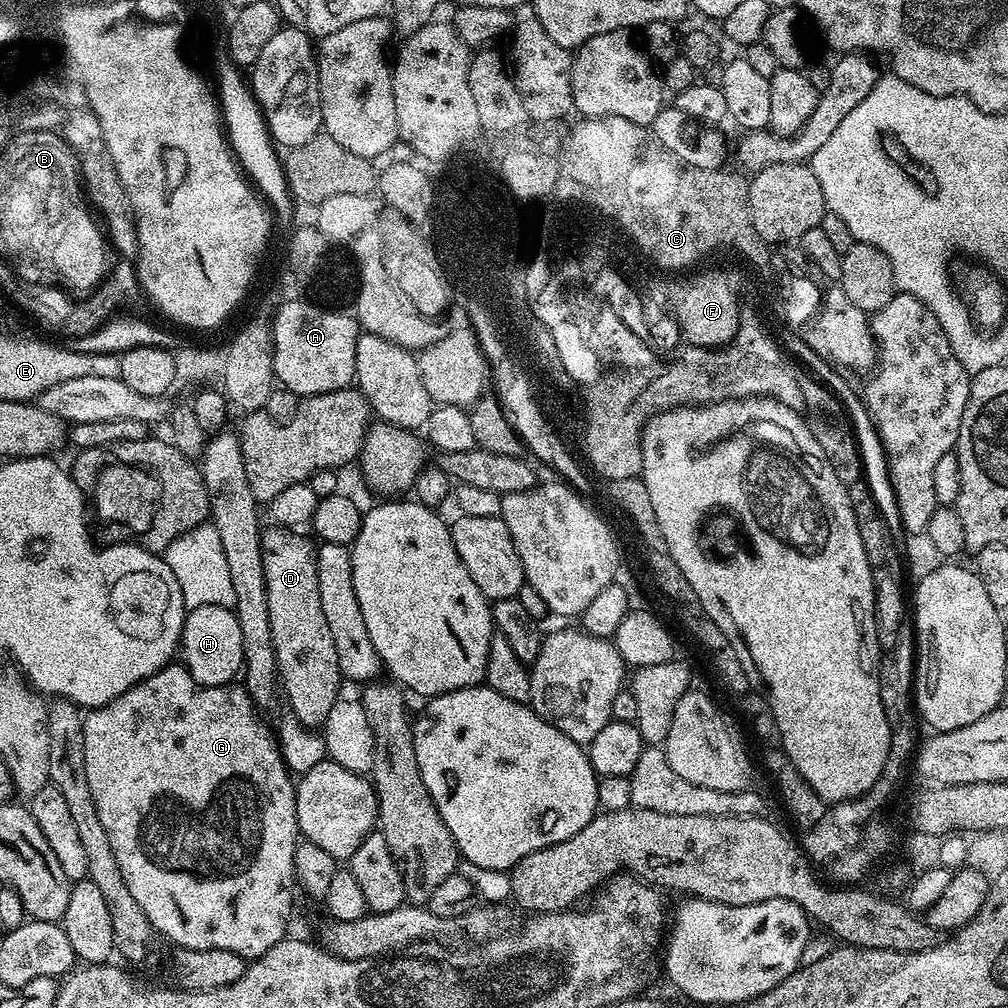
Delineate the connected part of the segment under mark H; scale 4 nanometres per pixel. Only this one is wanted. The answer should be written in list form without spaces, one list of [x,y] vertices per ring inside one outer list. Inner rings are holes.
[[[203,604],[187,611],[181,632],[180,652],[185,668],[199,685],[225,687],[245,663],[242,630],[233,609]]]

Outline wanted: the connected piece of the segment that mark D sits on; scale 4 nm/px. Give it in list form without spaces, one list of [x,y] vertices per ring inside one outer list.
[[[269,526],[260,532],[260,550],[261,558],[264,563],[265,572],[265,598],[266,606],[269,610],[269,626],[270,638],[272,639],[273,653],[276,655],[276,671],[278,673],[279,683],[284,683],[284,696],[288,699],[287,711],[295,716],[297,720],[305,725],[316,726],[323,725],[326,714],[330,714],[330,706],[334,706],[334,702],[341,695],[340,683],[342,677],[340,675],[340,667],[338,666],[338,656],[334,650],[334,638],[330,635],[330,626],[326,622],[326,614],[322,614],[322,594],[318,594],[318,570],[316,569],[316,548],[313,541],[307,540],[304,536],[299,536],[300,532],[293,530],[291,527]]]

